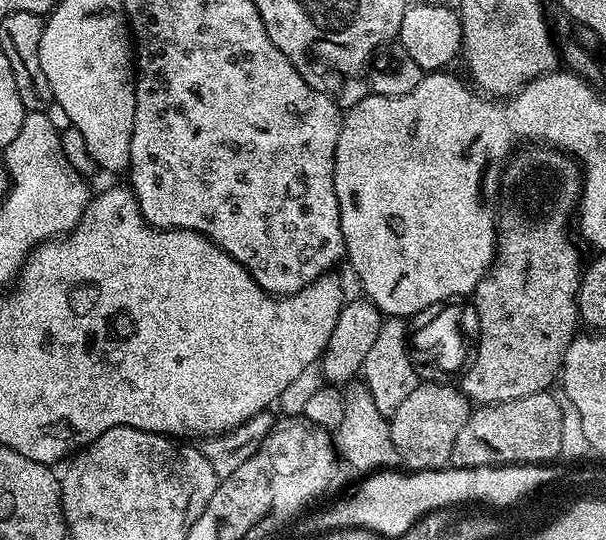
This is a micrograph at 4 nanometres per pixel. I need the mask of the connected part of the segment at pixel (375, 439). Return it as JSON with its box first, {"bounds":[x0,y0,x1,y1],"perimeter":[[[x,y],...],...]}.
{"bounds":[333,382,402,474],"perimeter":[[[354,382],[345,389],[344,419],[333,433],[334,446],[341,463],[355,468],[361,474],[373,474],[383,470],[394,470],[402,464],[400,454],[392,442],[392,430],[387,416],[376,410],[376,402],[366,389],[365,383]]]}

